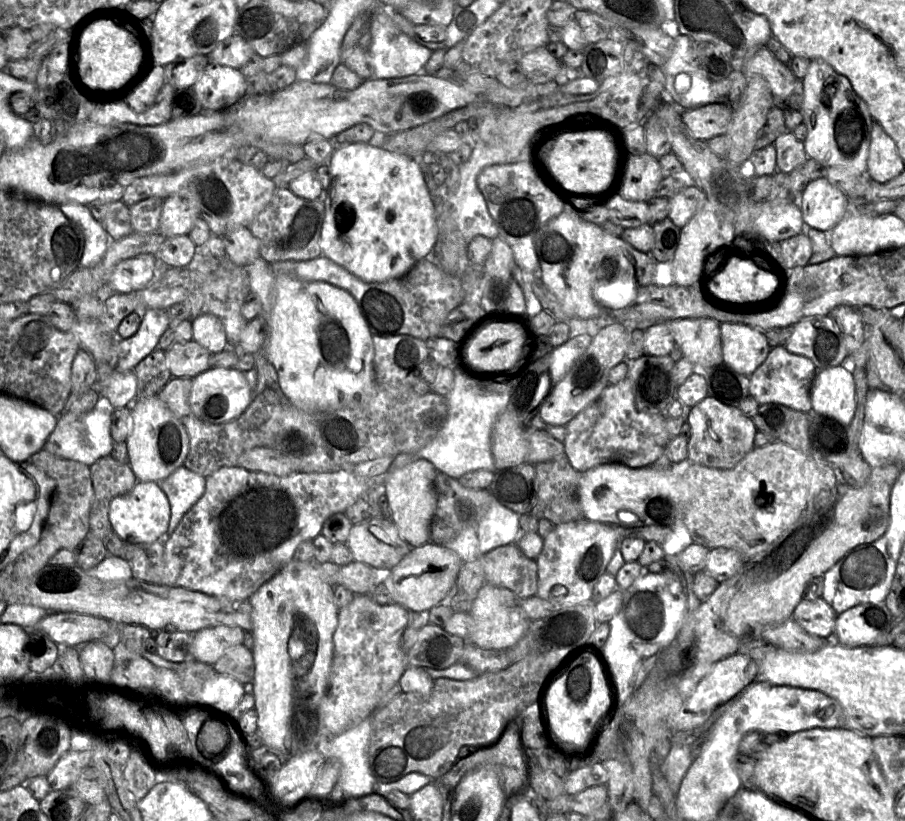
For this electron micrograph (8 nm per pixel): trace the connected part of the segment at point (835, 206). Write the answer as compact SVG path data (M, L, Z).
M825 177L810 181L798 197L806 228L830 232L851 207L848 197Z

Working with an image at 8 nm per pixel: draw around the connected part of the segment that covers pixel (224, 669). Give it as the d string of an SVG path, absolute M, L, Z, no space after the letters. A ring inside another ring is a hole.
M238 644L228 648L213 664L216 674L232 677L242 684L252 682L255 665L252 650Z

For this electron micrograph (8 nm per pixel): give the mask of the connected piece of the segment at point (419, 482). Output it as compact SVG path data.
M419 459L384 475L385 494L392 511L392 521L400 537L411 548L418 548L430 542L431 522L437 506L434 489L436 473L437 470L430 461Z

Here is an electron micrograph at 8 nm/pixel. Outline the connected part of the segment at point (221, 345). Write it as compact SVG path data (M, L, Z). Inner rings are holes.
M203 314L192 321L193 340L206 348L211 354L228 347L224 325L213 314Z

